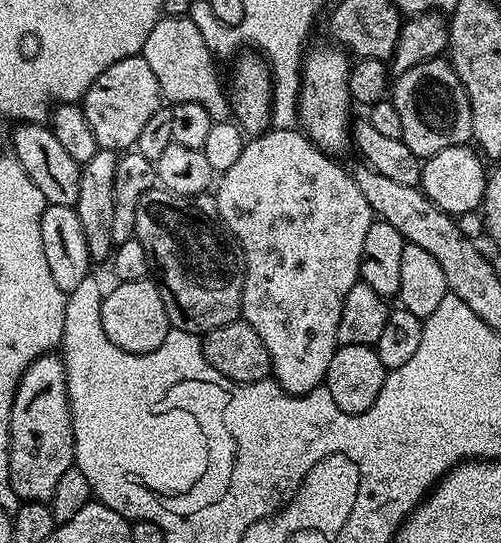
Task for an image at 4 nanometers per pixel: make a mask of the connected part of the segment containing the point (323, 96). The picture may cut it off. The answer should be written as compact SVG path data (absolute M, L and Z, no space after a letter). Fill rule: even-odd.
M337 45L318 46L302 59L302 83L298 93L298 121L311 142L325 154L342 156L352 146L352 103L348 92L351 59Z

